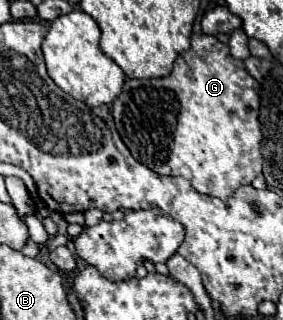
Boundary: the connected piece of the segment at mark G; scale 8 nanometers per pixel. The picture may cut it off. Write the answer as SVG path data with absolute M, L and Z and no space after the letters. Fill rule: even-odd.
M192 34L190 50L176 58L170 76L152 80L126 78L120 96L112 104L112 116L118 134L140 164L148 166L156 174L182 176L192 182L196 192L224 200L230 198L236 188L250 184L262 174L258 90L260 84L246 72L242 60L230 56L230 48L226 44L216 36Z

